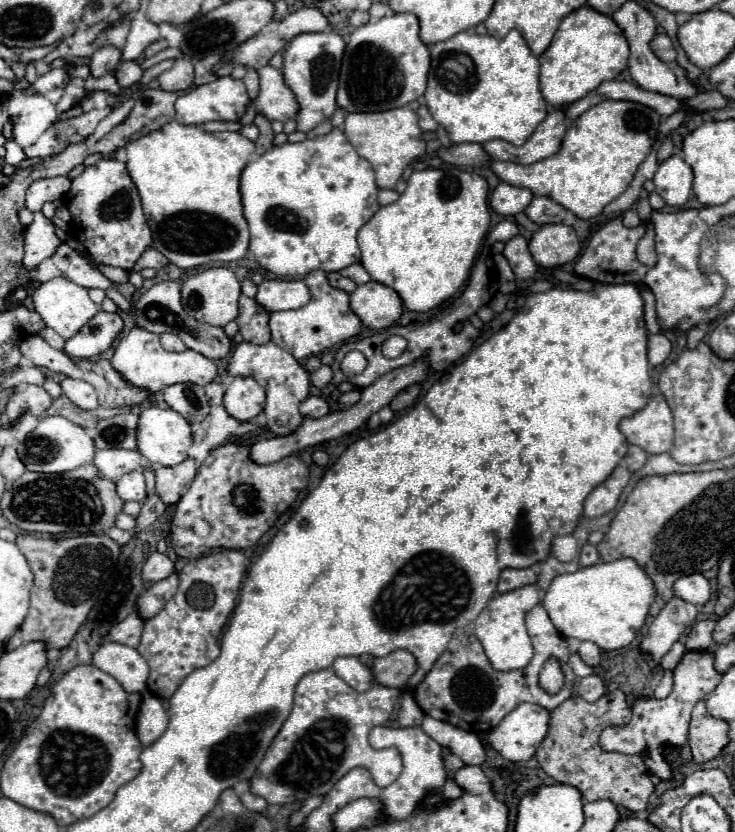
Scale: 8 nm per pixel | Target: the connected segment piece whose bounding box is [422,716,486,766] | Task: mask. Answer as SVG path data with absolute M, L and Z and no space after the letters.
M424 716L422 730L428 736L432 736L440 746L448 748L452 754L456 754L460 760L464 760L464 764L476 764L478 766L486 758L484 746L482 746L476 732L456 728L448 722L440 722L440 720L434 720L430 716Z

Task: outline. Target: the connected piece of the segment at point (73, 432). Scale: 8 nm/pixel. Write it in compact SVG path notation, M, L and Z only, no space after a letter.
M46 416L38 422L38 426L18 444L18 456L30 472L44 474L62 474L74 470L82 464L91 464L94 459L96 446L84 428L62 418L62 416Z

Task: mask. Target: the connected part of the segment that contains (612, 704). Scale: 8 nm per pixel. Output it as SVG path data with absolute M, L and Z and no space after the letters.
M622 690L606 692L598 702L586 702L580 700L580 696L572 696L550 712L550 728L536 750L536 760L556 782L578 788L586 802L610 800L634 812L644 810L650 794L654 792L654 784L642 756L604 752L598 744L598 736L606 726L628 724L630 718L632 710Z

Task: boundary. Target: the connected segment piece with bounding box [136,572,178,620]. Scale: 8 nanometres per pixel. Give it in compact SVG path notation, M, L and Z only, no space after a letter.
M174 572L174 574L168 576L166 580L160 580L160 582L156 582L154 586L150 586L148 590L144 590L144 592L136 598L138 616L140 616L142 620L154 618L154 616L164 608L164 604L176 594L176 588L178 588L178 574Z

